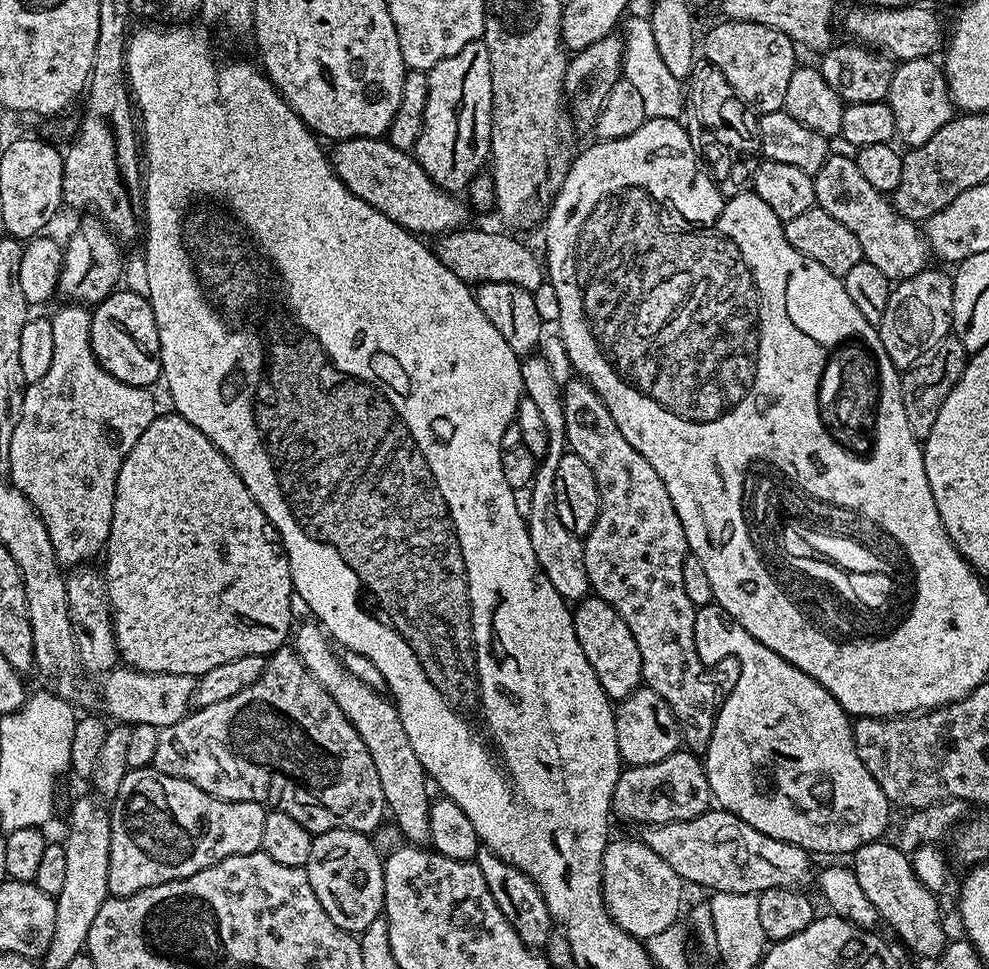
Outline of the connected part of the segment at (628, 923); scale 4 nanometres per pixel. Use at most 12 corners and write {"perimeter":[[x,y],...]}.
{"perimeter":[[638,838],[609,839],[612,921],[641,942],[681,919],[685,881]]}

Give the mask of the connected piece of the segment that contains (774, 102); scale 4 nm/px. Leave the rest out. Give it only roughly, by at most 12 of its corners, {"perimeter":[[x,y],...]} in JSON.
{"perimeter":[[727,18],[703,59],[757,114],[781,111],[798,66],[791,37]]}

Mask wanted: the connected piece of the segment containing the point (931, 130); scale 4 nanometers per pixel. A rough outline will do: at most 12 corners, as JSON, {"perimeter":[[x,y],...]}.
{"perimeter":[[897,63],[886,102],[908,148],[954,116],[943,67]]}

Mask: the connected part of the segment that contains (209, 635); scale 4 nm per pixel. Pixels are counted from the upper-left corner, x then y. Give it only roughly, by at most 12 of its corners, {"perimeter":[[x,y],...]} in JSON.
{"perimeter":[[190,422],[118,470],[127,667],[201,677],[293,631],[275,526]]}

